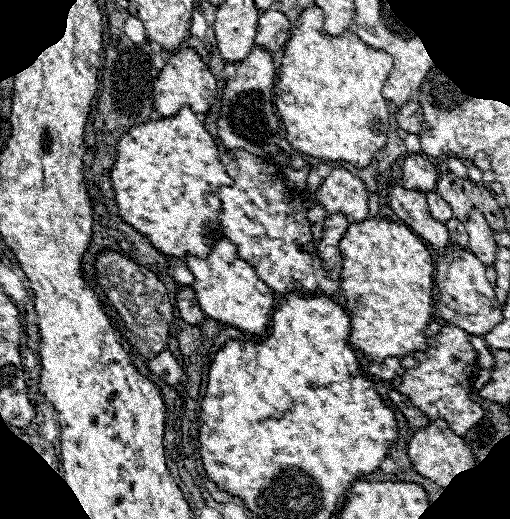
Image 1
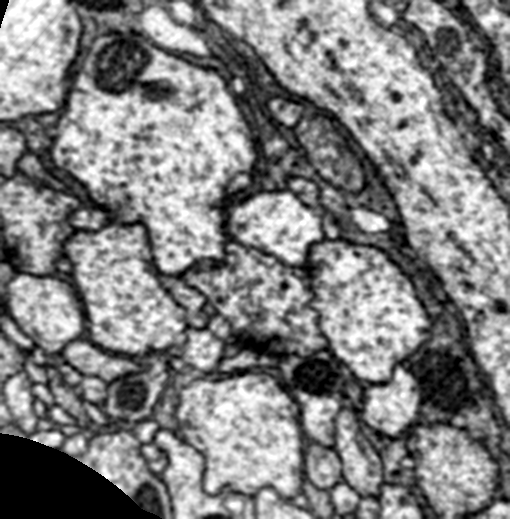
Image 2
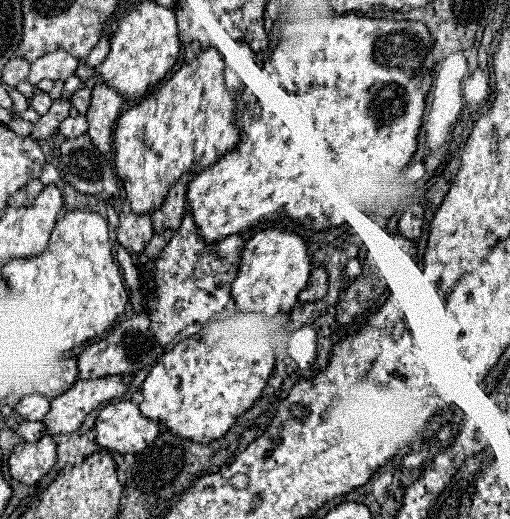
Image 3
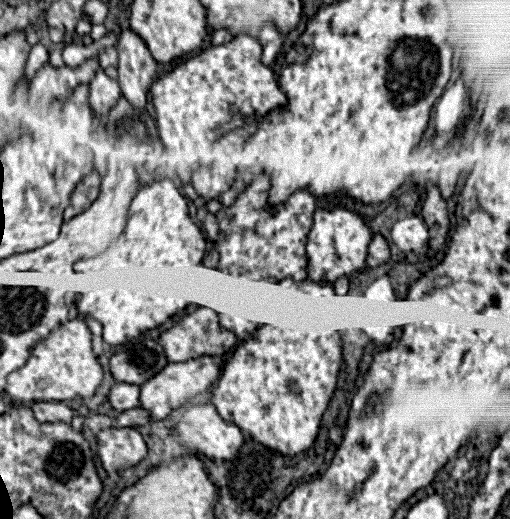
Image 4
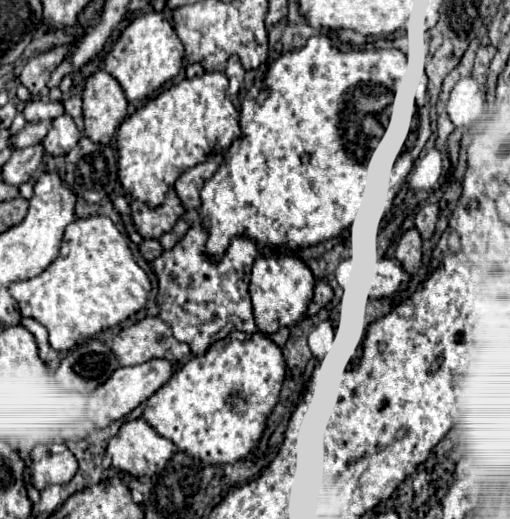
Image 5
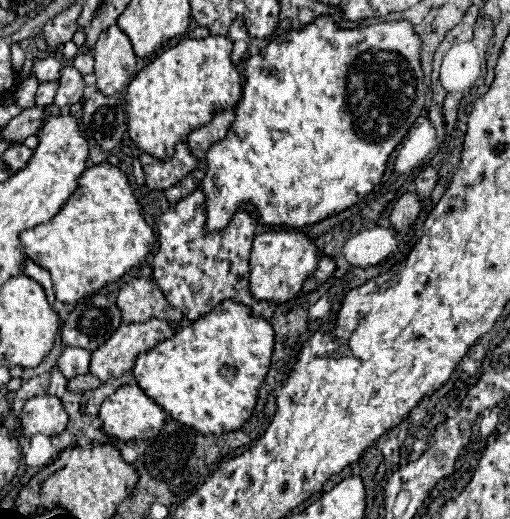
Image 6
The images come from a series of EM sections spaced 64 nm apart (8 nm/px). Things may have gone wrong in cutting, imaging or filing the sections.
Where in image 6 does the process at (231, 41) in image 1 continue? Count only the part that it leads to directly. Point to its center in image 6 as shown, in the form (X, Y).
(115, 358)

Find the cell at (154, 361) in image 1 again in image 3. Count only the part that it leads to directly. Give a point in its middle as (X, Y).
(410, 225)

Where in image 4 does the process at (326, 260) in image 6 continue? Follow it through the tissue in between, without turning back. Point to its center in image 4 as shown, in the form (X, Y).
(379, 252)

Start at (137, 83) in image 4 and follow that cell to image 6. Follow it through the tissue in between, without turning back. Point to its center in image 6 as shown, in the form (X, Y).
(114, 58)

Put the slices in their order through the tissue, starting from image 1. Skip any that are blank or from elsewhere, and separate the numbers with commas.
1, 2, 3, 4, 5, 6

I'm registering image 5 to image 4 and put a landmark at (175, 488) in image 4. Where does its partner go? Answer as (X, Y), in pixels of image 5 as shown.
(102, 507)

